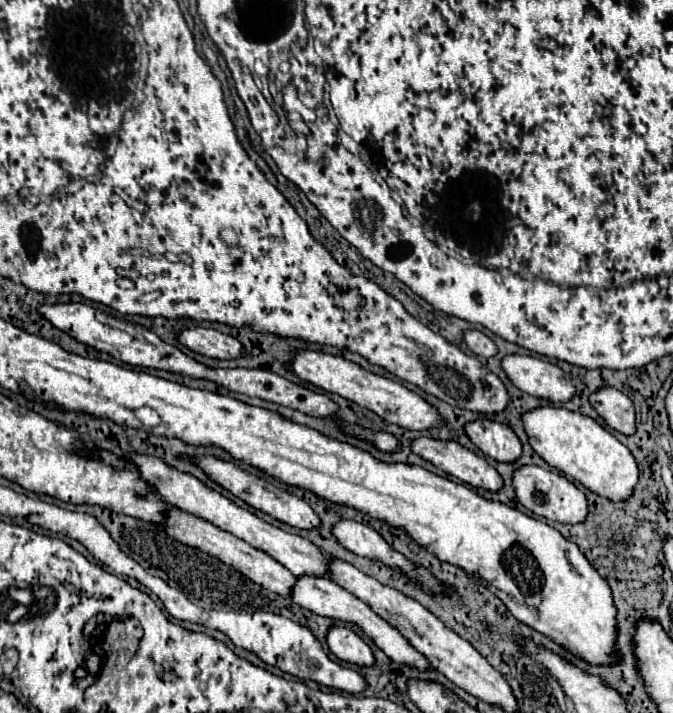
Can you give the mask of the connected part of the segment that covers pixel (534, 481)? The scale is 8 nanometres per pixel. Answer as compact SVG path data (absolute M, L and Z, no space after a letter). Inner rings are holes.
M523 465L513 471L513 489L521 505L533 511L539 517L559 521L559 523L581 523L587 517L587 499L585 495L561 473L541 469L537 465Z

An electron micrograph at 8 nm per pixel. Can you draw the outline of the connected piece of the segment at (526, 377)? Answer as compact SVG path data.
M505 355L501 359L501 367L515 387L533 397L565 403L575 395L575 387L569 377L549 361L531 355Z

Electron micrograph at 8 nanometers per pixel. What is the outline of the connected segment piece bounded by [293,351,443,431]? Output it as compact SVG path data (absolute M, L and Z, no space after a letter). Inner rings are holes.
M305 351L305 353L295 355L293 371L303 381L313 383L327 393L337 393L337 395L341 395L341 397L345 397L345 399L349 399L365 409L371 409L379 417L383 417L385 421L395 423L399 427L405 427L411 431L423 431L423 429L431 429L431 427L443 423L439 411L433 405L429 405L425 399L421 399L417 393L405 389L401 383L379 377L371 371L365 371L347 359L327 355L327 353L317 353L317 351Z

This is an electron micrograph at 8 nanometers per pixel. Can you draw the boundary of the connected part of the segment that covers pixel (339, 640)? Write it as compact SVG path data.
M339 625L329 627L327 645L333 655L337 655L339 659L343 659L347 663L365 665L365 667L371 667L375 663L369 645L355 631L351 631L347 627L339 627Z

